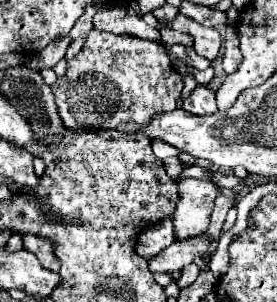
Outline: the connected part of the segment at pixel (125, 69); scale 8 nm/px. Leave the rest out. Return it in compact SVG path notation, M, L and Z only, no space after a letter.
M93 30L79 54L69 62L67 74L57 78L51 90L65 126L75 130L123 130L133 134L135 128L145 126L153 114L177 108L183 80L161 42Z

